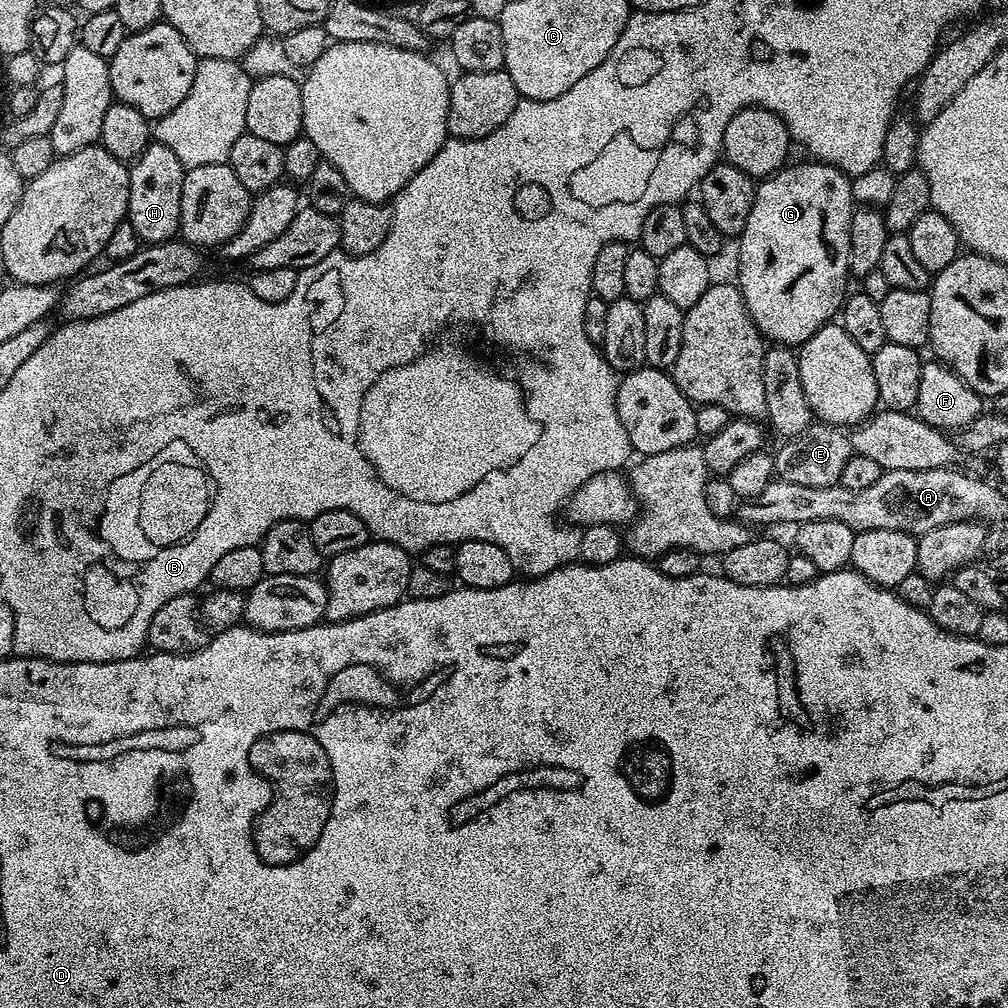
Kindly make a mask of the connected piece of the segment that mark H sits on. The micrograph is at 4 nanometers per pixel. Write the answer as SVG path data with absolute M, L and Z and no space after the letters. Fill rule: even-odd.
M151 141L129 165L127 217L144 244L168 241L180 229L181 196L186 169L168 146Z

